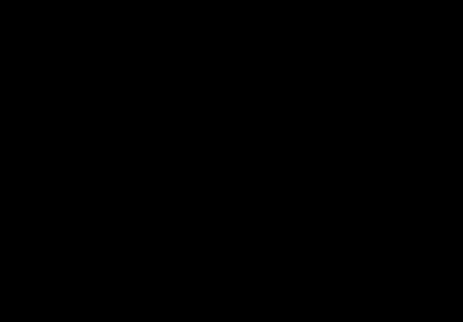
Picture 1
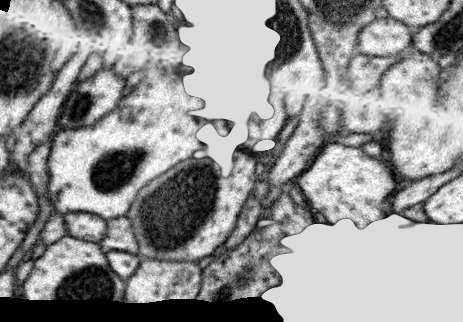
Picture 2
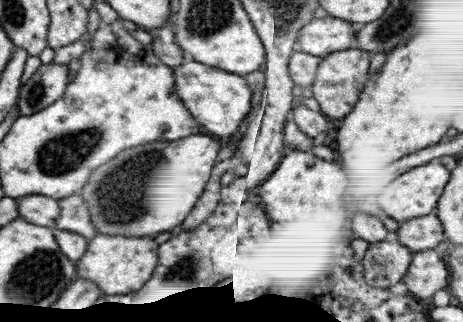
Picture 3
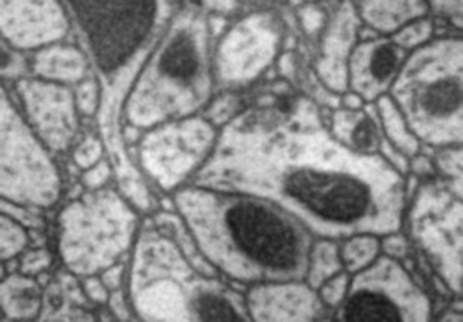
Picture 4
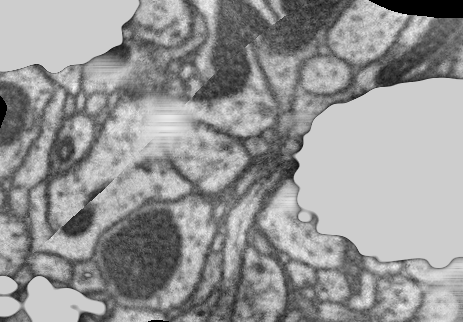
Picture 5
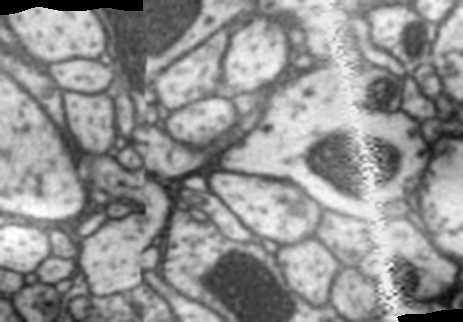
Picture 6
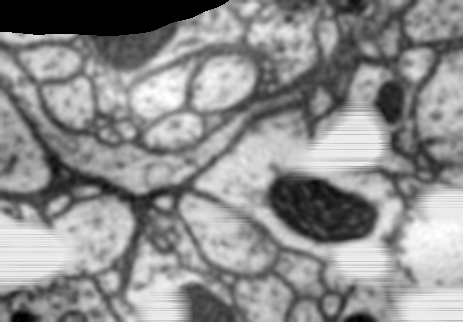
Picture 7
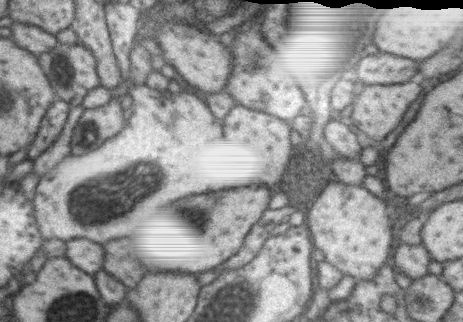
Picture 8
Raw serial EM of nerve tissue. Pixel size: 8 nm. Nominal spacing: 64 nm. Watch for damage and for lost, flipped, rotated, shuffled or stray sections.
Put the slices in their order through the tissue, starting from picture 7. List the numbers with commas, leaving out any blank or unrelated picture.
7, 6, 8, 4, 3, 2, 5

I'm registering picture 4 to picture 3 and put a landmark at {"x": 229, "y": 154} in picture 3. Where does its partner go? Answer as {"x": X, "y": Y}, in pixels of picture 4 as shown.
{"x": 170, "y": 208}

